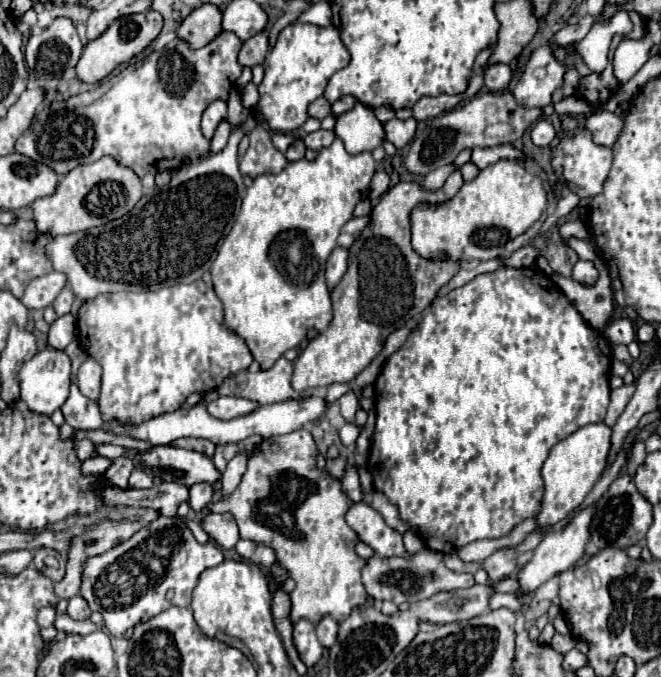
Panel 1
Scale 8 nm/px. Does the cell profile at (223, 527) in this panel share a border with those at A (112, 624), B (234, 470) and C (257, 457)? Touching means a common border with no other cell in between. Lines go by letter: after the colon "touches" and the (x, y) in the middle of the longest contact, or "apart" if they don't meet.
A: touches (216, 544)
B: apart
C: touches (232, 517)

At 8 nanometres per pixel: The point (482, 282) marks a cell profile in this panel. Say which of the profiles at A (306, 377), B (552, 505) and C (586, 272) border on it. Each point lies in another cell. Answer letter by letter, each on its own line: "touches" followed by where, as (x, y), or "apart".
A: touches (426, 308)
B: touches (547, 457)
C: apart

